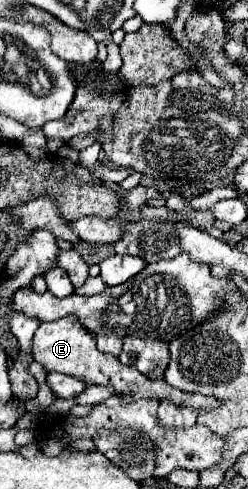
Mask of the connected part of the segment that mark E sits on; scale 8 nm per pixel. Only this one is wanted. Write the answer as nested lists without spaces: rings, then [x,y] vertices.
[[[72,315],[50,321],[50,323],[40,323],[40,327],[36,329],[36,335],[34,335],[34,361],[44,365],[46,371],[72,375],[88,385],[110,385],[110,387],[114,387],[114,391],[118,395],[124,395],[130,401],[136,401],[136,399],[164,401],[164,399],[168,399],[180,407],[192,407],[192,409],[216,409],[216,407],[220,407],[220,401],[214,397],[178,391],[176,387],[170,387],[166,381],[148,379],[136,367],[126,367],[116,357],[100,353],[96,349],[96,339],[84,327],[80,327],[80,321]]]

